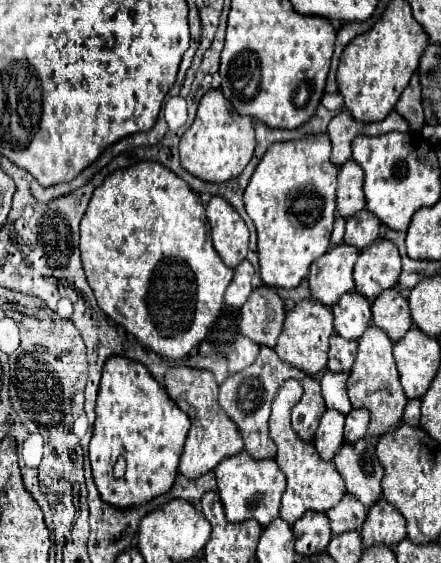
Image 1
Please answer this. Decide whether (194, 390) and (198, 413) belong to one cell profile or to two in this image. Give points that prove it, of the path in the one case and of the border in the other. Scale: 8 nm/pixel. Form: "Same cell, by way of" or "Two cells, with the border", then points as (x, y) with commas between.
Same cell, by way of (194, 402), (202, 411)

